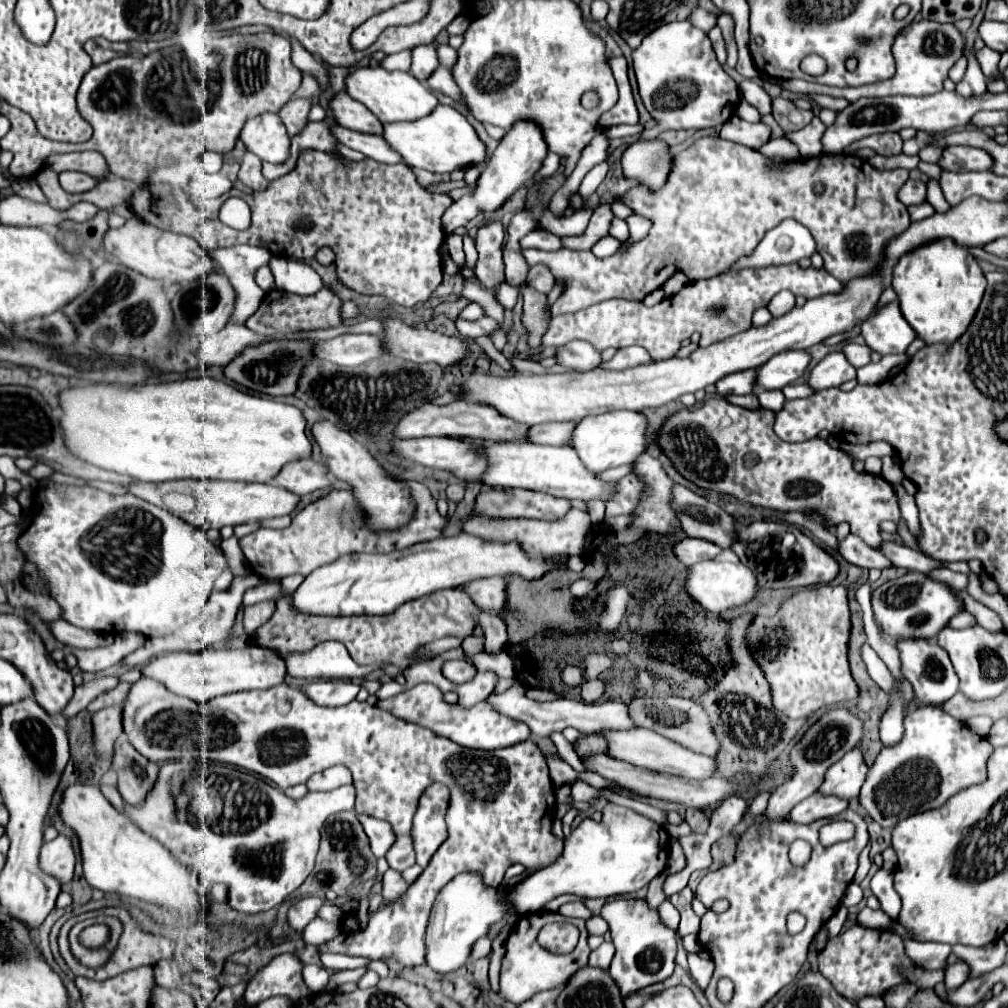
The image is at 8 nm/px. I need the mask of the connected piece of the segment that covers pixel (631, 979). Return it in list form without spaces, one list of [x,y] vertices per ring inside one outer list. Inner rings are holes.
[[[610,899],[604,903],[600,917],[608,921],[612,943],[616,947],[610,975],[616,987],[620,987],[622,999],[672,975],[676,959],[676,931],[664,927],[658,919],[658,913],[650,909],[644,899]]]

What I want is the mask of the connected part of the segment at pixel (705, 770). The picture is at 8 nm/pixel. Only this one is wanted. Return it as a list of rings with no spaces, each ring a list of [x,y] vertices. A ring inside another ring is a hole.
[[[632,727],[630,731],[598,731],[598,735],[602,735],[606,741],[608,757],[614,757],[614,759],[620,759],[620,761],[626,761],[630,765],[644,767],[650,771],[662,771],[662,773],[670,773],[670,775],[678,775],[686,779],[708,779],[716,767],[712,757],[688,751],[682,745],[668,741],[662,735],[656,735],[654,731],[648,731],[648,729]]]

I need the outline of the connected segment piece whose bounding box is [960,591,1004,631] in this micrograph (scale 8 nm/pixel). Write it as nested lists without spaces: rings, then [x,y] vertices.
[[[960,591],[960,595],[964,595],[964,611],[968,611],[970,615],[974,615],[978,625],[982,625],[982,627],[988,629],[988,631],[1002,631],[1002,629],[1004,629],[998,613],[994,613],[992,609],[988,609],[988,607],[984,607],[982,603],[974,601],[974,599],[968,595],[968,591]]]

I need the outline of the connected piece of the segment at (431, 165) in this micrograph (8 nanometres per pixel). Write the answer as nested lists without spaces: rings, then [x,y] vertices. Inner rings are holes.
[[[438,105],[430,115],[424,119],[412,121],[412,123],[384,123],[384,141],[400,153],[406,165],[416,169],[426,169],[434,173],[452,173],[456,169],[464,169],[470,165],[478,165],[484,161],[486,147],[478,139],[474,127],[466,121],[464,115],[460,115],[450,105]]]

